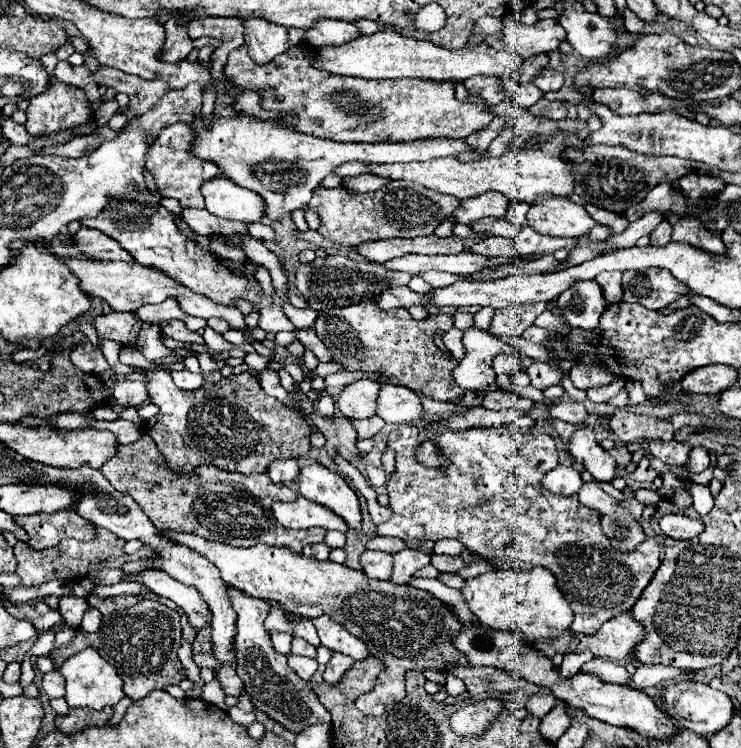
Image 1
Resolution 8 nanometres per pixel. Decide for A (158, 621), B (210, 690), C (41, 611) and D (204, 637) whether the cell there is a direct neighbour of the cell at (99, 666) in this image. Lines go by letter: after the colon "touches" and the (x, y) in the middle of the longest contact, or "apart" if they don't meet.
A: touches (114, 668)
B: apart
C: apart
D: apart

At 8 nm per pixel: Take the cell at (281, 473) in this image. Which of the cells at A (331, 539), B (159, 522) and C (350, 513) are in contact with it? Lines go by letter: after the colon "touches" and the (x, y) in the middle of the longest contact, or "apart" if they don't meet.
A: apart
B: touches (277, 483)
C: touches (298, 473)

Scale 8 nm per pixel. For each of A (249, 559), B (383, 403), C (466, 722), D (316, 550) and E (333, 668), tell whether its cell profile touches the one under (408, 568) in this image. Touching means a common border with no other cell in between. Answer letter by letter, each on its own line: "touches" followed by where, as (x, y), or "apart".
A: touches (396, 584)
B: apart
C: apart
D: apart
E: apart

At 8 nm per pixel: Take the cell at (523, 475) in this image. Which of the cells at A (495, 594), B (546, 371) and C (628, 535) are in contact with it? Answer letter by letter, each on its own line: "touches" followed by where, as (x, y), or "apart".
A: touches (556, 581)
B: apart
C: touches (603, 533)

